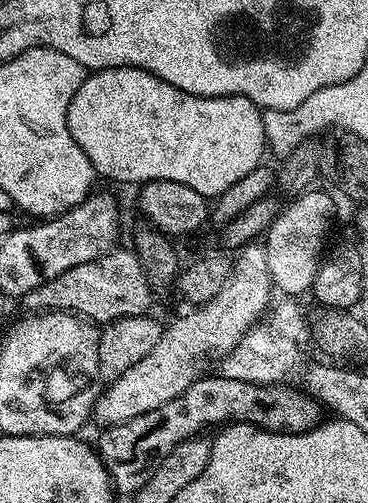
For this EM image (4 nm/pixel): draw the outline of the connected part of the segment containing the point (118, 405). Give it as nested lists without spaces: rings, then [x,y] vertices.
[[[252,243],[236,250],[227,283],[223,283],[221,290],[207,304],[190,308],[190,313],[175,318],[170,325],[166,324],[159,343],[155,343],[155,347],[151,347],[135,367],[123,371],[123,375],[108,382],[98,392],[93,402],[92,420],[97,420],[101,427],[118,425],[127,419],[135,419],[135,415],[163,407],[163,403],[171,403],[175,395],[183,395],[183,391],[202,376],[205,356],[219,359],[230,353],[248,329],[266,316],[271,305],[269,296],[274,296],[274,293],[264,244]]]

